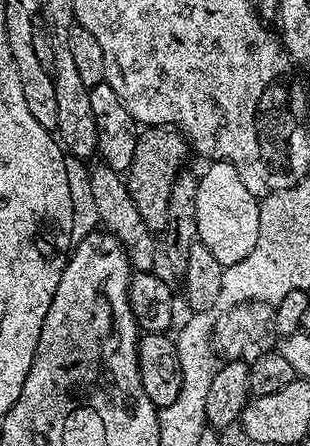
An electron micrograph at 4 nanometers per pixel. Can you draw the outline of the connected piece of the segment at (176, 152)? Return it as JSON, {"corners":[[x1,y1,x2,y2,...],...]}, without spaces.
{"corners":[[151,125,137,134,132,163,124,172,124,180,132,203,151,234,161,234,166,227,168,195,172,191,175,177,183,168,182,160,186,157,186,149,188,153,187,138,169,125]]}

